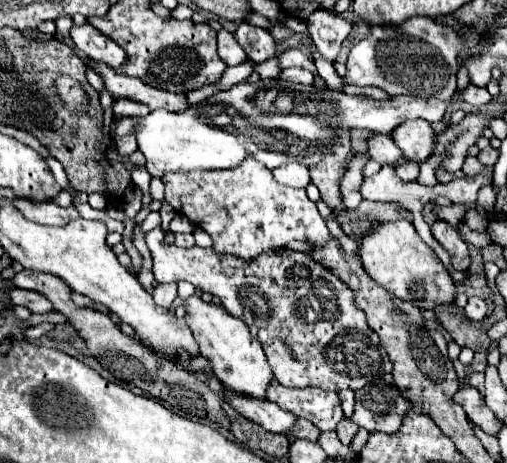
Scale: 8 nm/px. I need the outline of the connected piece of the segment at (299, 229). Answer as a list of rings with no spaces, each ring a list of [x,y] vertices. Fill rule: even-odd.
[[[245,158],[237,168],[231,170],[195,170],[187,174],[165,174],[165,202],[177,212],[187,216],[195,226],[203,228],[213,238],[213,250],[217,254],[231,254],[245,262],[255,260],[271,248],[283,248],[287,242],[305,240],[309,244],[325,246],[333,236],[325,226],[315,202],[311,202],[301,188],[289,188],[279,184],[273,174],[257,160]]]

